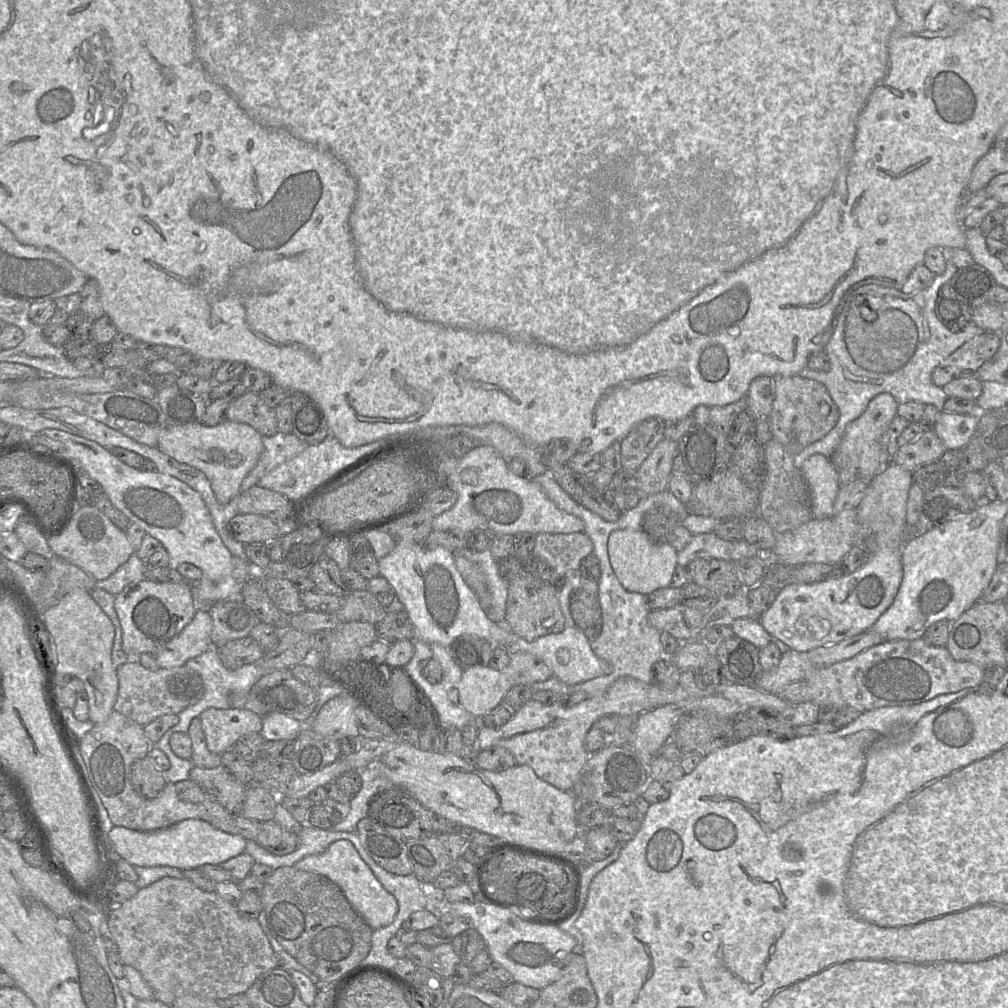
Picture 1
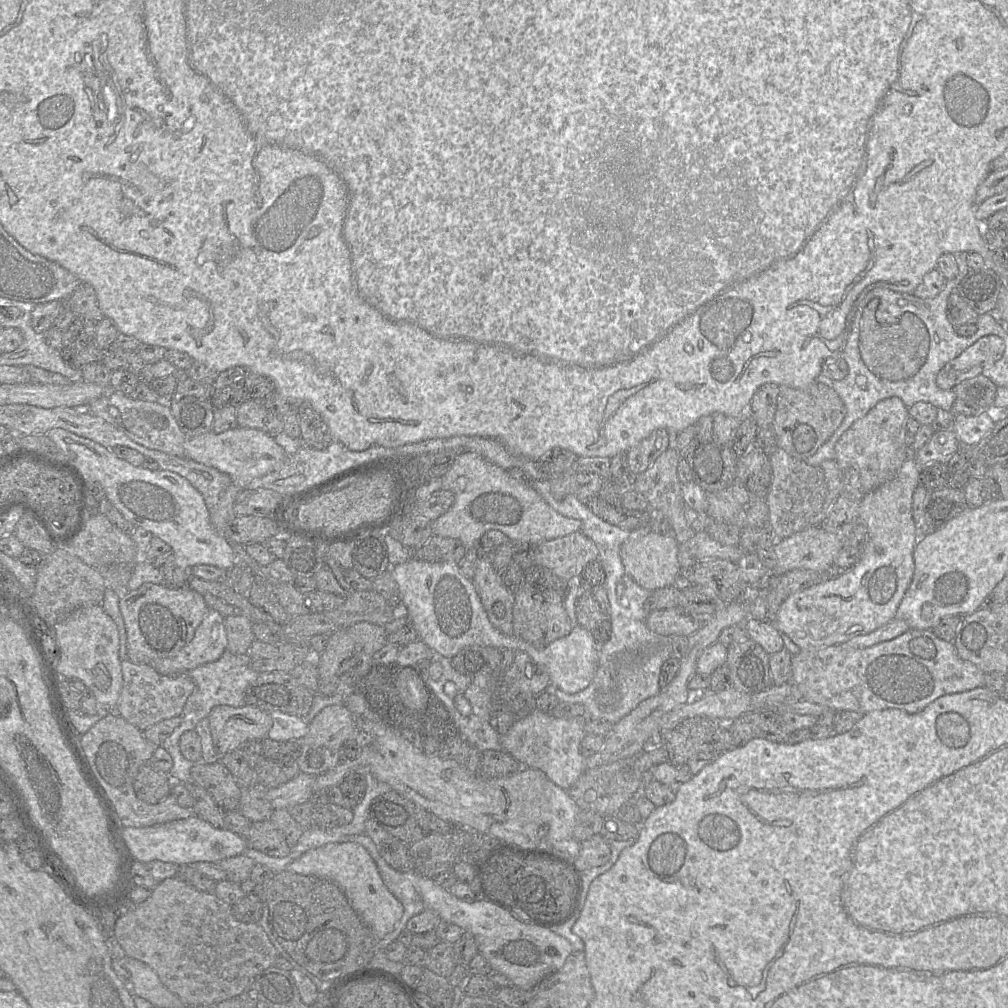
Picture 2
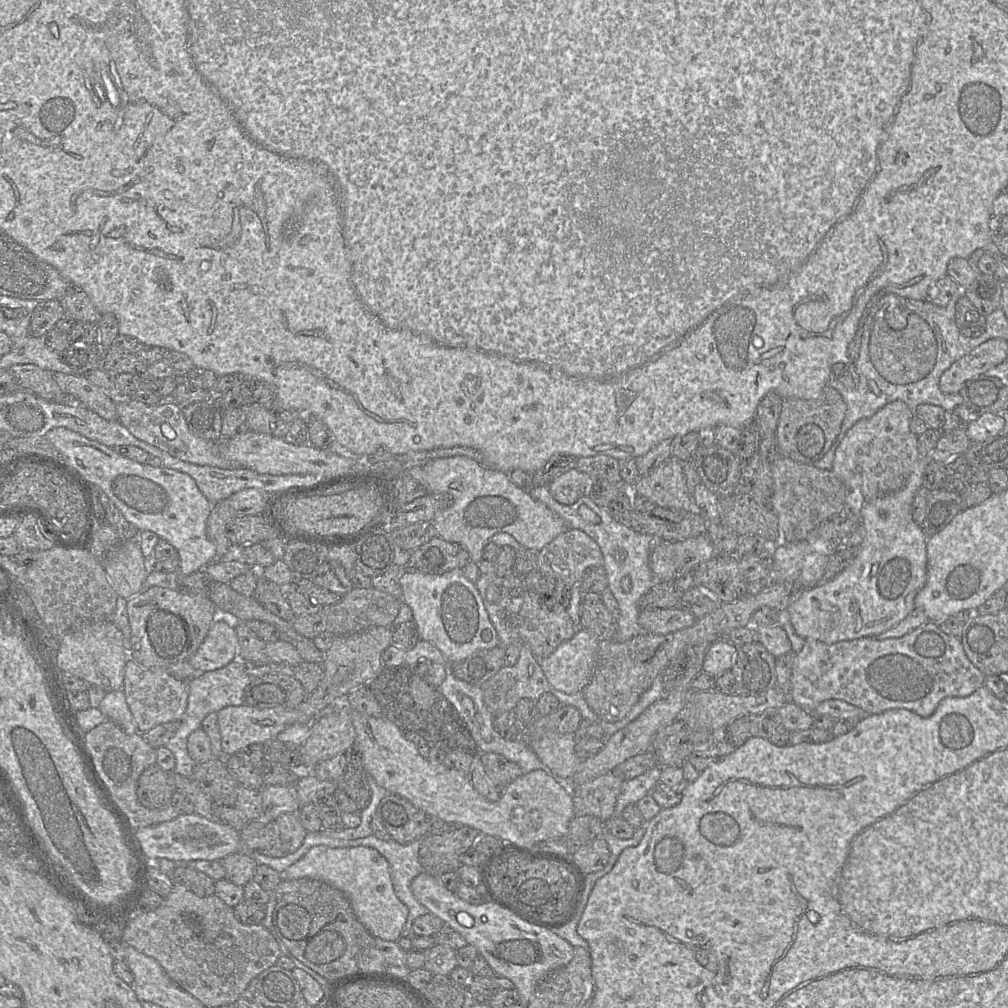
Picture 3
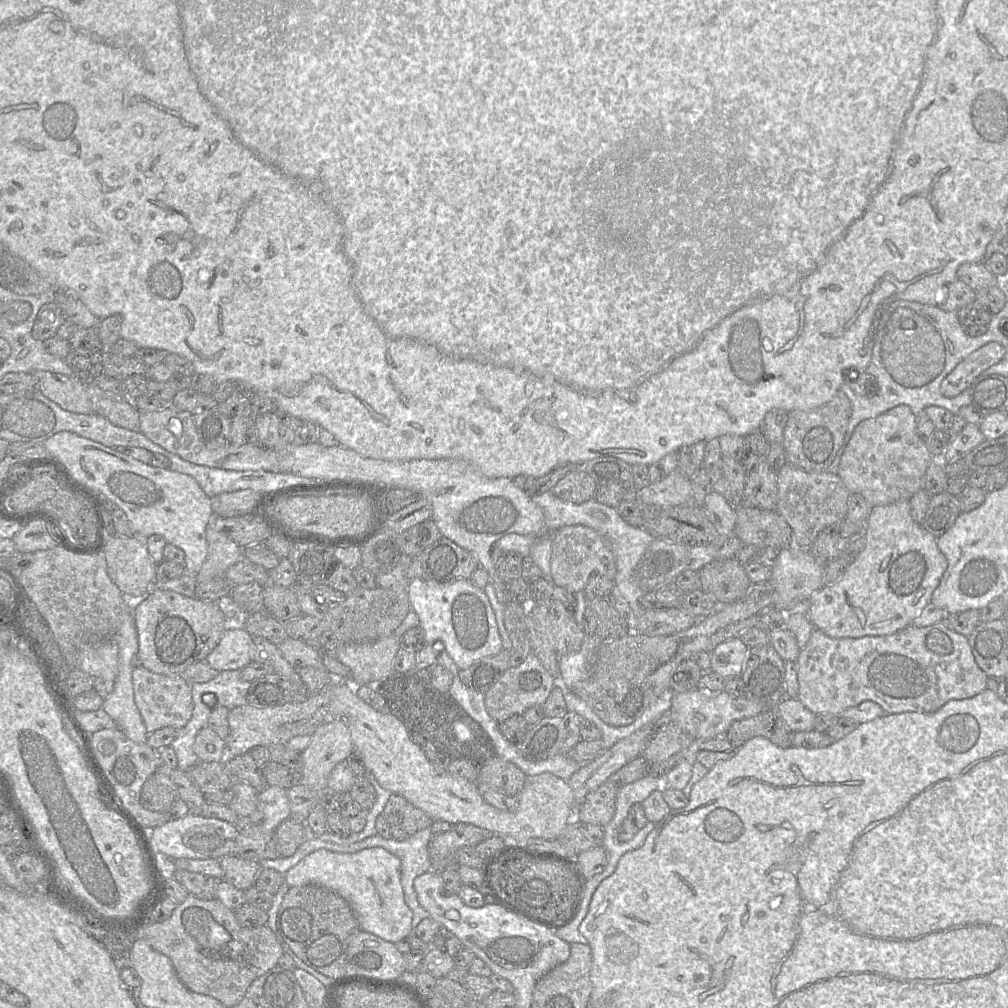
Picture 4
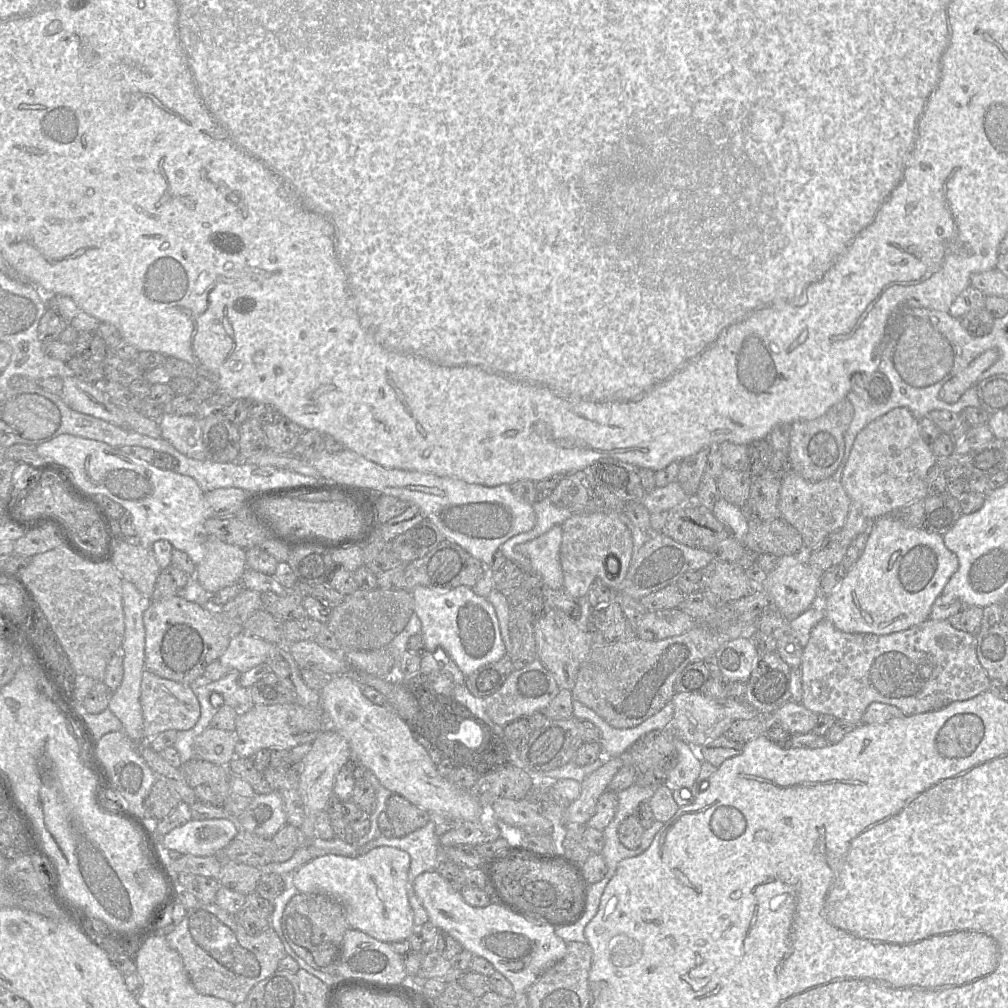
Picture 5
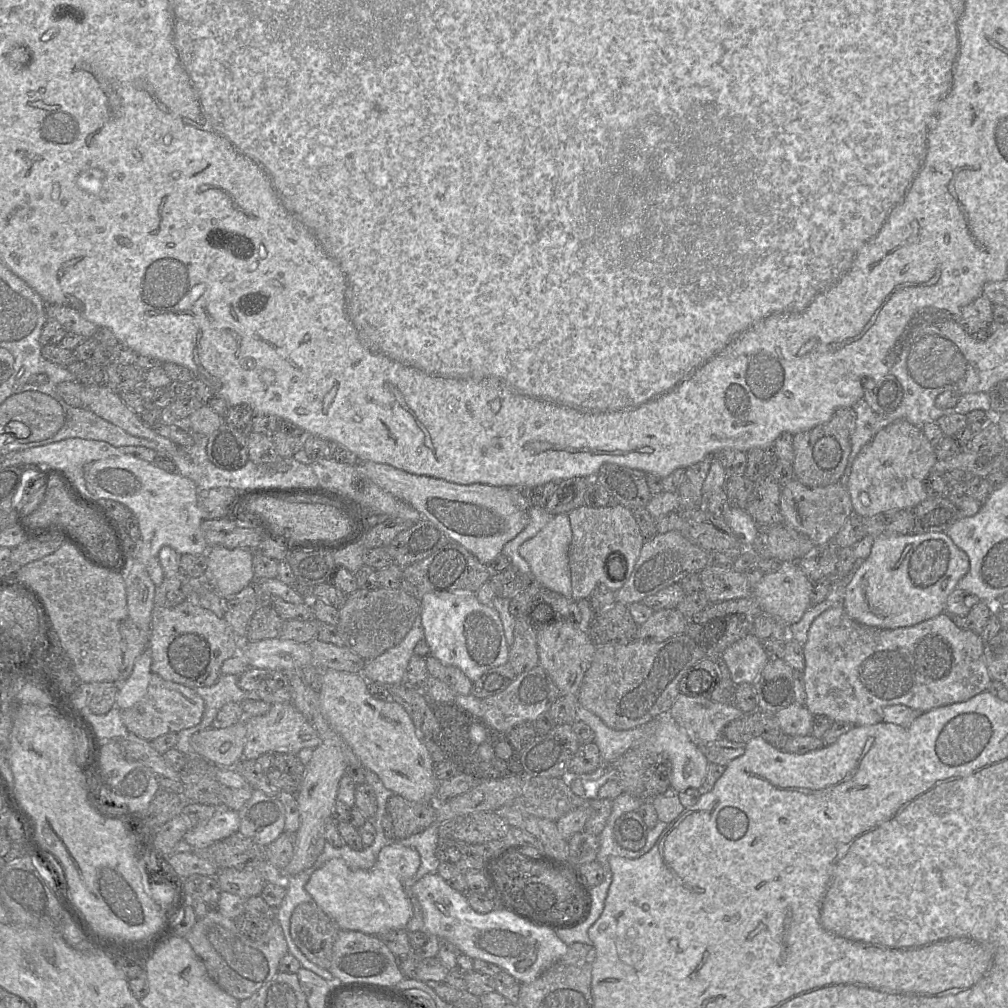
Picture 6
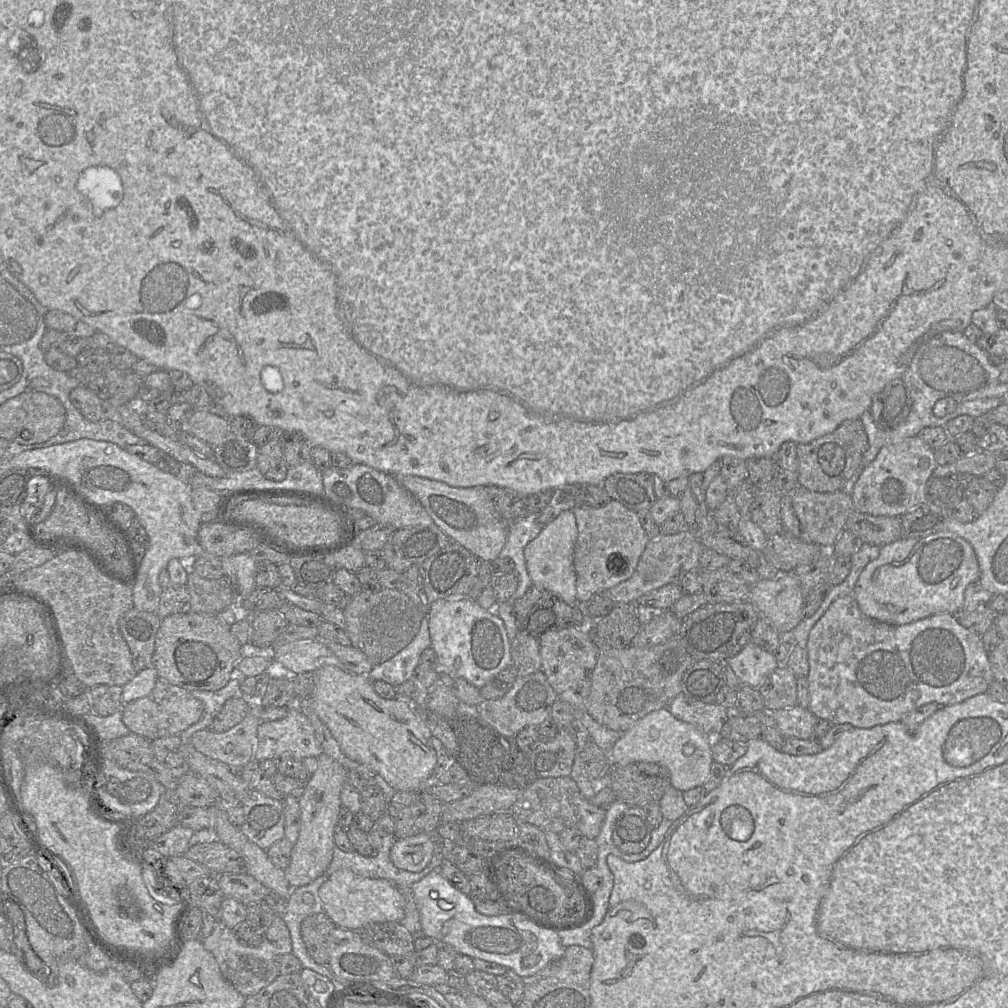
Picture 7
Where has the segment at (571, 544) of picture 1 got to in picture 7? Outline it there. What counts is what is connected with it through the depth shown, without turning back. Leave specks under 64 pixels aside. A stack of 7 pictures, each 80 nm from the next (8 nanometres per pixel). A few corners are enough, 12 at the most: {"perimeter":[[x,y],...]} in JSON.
{"perimeter":[[616,500],[575,507],[577,603],[628,580],[649,542]]}

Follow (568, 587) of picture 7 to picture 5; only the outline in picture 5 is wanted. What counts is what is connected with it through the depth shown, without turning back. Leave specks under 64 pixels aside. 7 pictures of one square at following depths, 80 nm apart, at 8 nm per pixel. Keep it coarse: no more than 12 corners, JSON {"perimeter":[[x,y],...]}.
{"perimeter":[[561,525],[515,546],[552,589],[563,588]]}

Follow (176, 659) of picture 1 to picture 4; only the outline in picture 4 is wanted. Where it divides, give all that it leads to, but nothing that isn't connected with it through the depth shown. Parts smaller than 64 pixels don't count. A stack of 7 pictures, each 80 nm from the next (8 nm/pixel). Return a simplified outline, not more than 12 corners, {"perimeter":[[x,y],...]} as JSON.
{"perimeter":[[226,630],[205,661],[217,671],[251,662],[252,636]]}

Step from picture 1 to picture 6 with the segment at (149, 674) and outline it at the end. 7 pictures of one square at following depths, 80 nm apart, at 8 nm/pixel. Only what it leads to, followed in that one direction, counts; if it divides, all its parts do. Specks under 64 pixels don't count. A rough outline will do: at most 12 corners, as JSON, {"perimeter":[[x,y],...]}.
{"perimeter":[[152,673],[121,710],[130,734],[152,741],[198,725],[204,700]]}

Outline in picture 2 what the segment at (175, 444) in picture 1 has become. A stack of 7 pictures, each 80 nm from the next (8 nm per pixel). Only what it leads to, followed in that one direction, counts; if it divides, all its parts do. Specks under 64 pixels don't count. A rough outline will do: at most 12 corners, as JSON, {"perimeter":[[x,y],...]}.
{"perimeter":[[236,426],[188,437],[187,458],[226,473],[210,509],[224,534],[237,496],[286,460],[274,437]]}

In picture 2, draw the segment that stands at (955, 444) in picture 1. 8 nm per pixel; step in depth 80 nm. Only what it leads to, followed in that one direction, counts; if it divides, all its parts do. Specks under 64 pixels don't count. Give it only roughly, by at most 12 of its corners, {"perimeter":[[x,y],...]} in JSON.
{"perimeter":[[986,413],[955,415],[951,430],[961,446],[973,446],[995,426]]}

